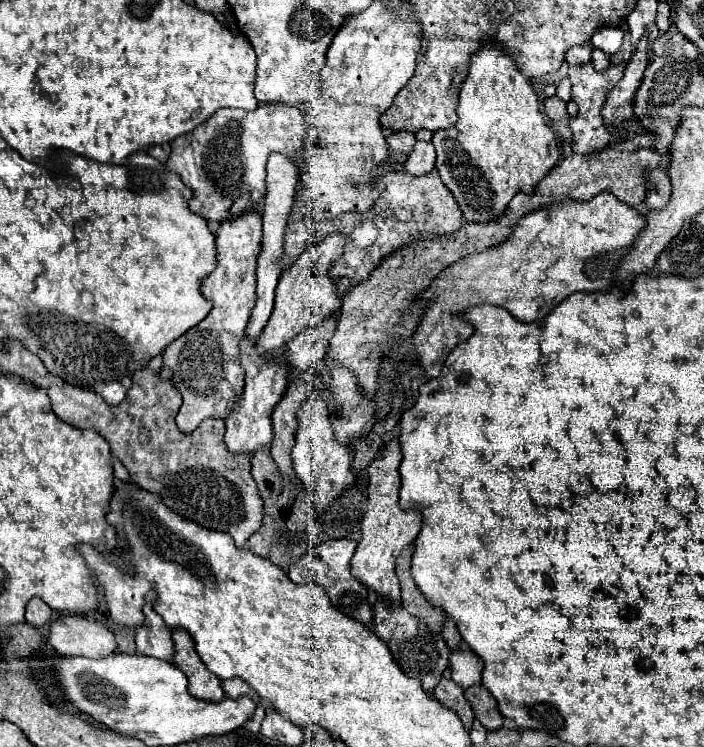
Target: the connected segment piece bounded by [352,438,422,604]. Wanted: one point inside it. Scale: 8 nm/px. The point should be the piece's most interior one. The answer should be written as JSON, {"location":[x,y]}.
{"location":[386,530]}

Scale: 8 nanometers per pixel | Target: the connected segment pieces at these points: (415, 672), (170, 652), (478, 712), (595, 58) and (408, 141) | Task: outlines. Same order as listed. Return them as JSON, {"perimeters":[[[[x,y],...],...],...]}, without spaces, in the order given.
{"perimeters":[[[[378,600],[374,606],[374,632],[384,640],[392,652],[394,662],[406,670],[410,676],[416,676],[422,682],[424,692],[432,694],[436,684],[442,678],[444,668],[448,666],[450,650],[440,634],[430,634],[422,620],[416,620],[402,606],[388,606],[384,600]]],[[[154,592],[146,596],[146,622],[142,628],[136,630],[136,652],[152,658],[160,658],[166,662],[174,660],[174,640],[170,634],[170,628],[164,624],[164,620],[152,610]]],[[[482,684],[468,688],[464,692],[464,696],[470,702],[476,720],[480,720],[480,724],[486,730],[498,730],[502,726],[502,714],[498,710],[498,704],[496,704],[494,696]]],[[[594,48],[594,54],[592,54],[592,64],[596,70],[604,70],[610,66],[610,56],[604,54],[600,48]]],[[[406,130],[396,132],[396,134],[392,134],[392,136],[388,138],[388,150],[390,150],[394,156],[398,156],[398,154],[410,154],[412,148],[414,148],[414,144],[416,144],[414,134],[412,134],[412,132],[406,132]]]]}

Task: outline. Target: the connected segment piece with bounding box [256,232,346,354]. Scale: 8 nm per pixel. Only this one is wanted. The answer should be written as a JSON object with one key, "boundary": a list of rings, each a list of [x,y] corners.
{"boundary":[[[330,232],[326,238],[318,244],[308,246],[298,260],[280,276],[280,282],[276,286],[276,300],[274,300],[274,312],[264,328],[264,332],[258,338],[258,348],[262,348],[266,354],[272,354],[280,350],[288,340],[302,334],[306,328],[318,326],[320,322],[332,318],[332,314],[338,314],[340,310],[340,298],[336,296],[334,280],[330,280],[328,266],[332,260],[336,260],[344,252],[346,236],[340,232]]]}

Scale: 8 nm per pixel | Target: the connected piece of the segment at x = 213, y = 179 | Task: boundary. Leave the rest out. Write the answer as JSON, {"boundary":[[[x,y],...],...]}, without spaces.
{"boundary":[[[258,104],[256,110],[246,112],[238,108],[220,108],[204,124],[188,134],[170,142],[172,152],[166,160],[166,168],[176,172],[182,182],[192,190],[188,208],[216,222],[236,218],[230,208],[240,196],[250,196],[250,208],[262,202],[266,196],[266,160],[272,152],[280,152],[286,158],[296,158],[308,146],[312,130],[304,122],[302,110],[286,104]]]}

